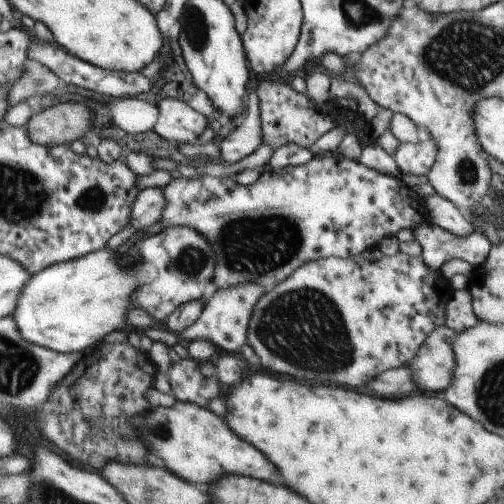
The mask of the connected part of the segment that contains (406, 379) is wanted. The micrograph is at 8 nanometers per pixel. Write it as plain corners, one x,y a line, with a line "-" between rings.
406,365
378,374
372,382
368,382
366,386
368,394
386,396
386,398
398,398
410,394
412,390
416,390
416,384
412,384
412,372
408,370
410,368

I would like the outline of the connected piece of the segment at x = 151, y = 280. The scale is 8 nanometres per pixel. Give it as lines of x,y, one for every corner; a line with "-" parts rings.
170,226
155,235
142,236
139,246
144,253
142,264
138,264
138,288
130,296
132,306
142,308
160,322
181,304
203,300
211,293
217,257
200,232
190,226

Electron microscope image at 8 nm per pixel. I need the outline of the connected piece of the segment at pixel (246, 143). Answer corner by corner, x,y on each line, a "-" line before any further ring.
248,90
245,94
248,112
242,124
230,132
220,142
220,157
226,164
234,164
256,151
262,145
262,120
260,118
257,92

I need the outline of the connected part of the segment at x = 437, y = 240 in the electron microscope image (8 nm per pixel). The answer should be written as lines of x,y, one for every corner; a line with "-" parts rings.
422,220
413,233
418,244
422,246
424,264
426,268
430,266
430,270
442,269
450,260
465,260
477,267
486,262
492,248
486,234
477,229
464,238
458,238
444,228

